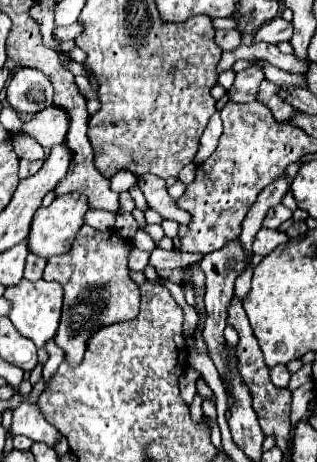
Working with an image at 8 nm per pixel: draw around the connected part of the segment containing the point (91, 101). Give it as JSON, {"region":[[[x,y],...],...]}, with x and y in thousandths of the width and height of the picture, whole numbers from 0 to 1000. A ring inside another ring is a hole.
{"region":[[[237,165],[233,173],[240,173],[240,186],[246,186],[246,195],[252,195],[252,203],[271,212],[271,229],[278,229],[278,242],[284,247],[297,247],[303,238],[309,238],[309,203],[297,197],[281,180],[268,180],[268,165]]]}

